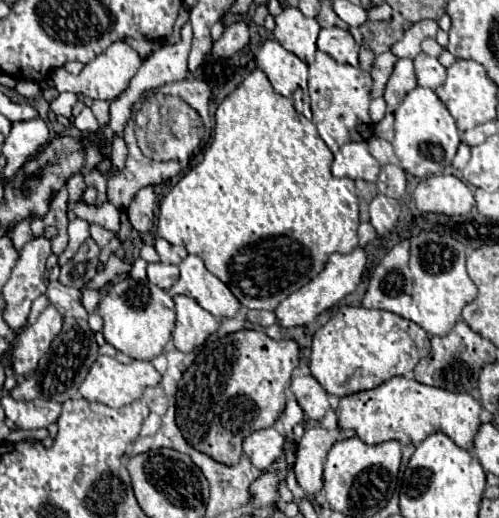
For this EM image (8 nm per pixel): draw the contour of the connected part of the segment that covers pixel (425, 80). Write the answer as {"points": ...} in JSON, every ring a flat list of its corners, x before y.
{"points":[[420,53,414,59,414,69,416,69,416,79,420,87,428,87,428,89,436,89,446,81,446,69,440,65,438,59]]}

